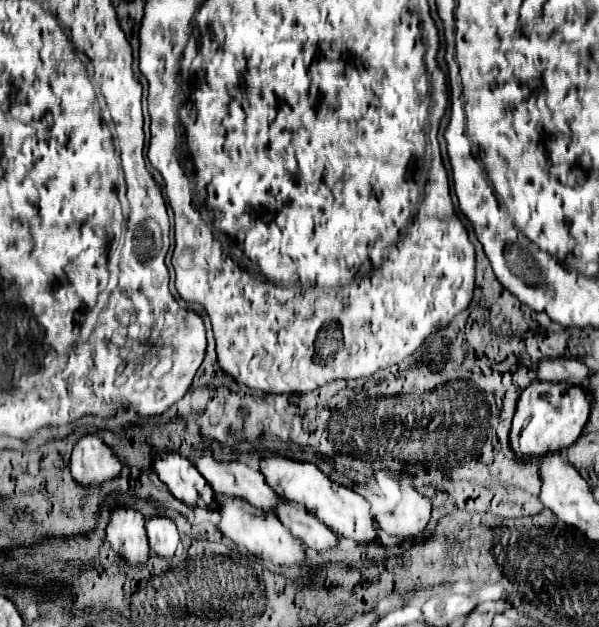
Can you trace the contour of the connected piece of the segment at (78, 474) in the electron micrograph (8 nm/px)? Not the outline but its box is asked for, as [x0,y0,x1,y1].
[70,434,122,486]

